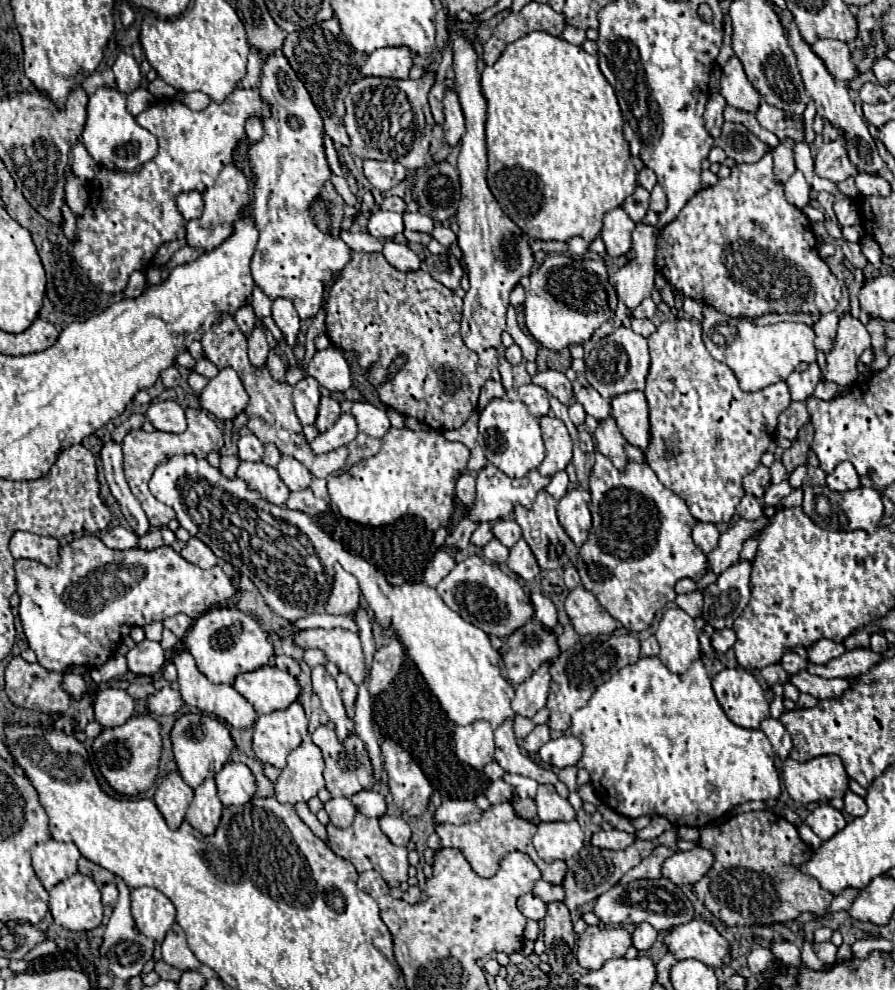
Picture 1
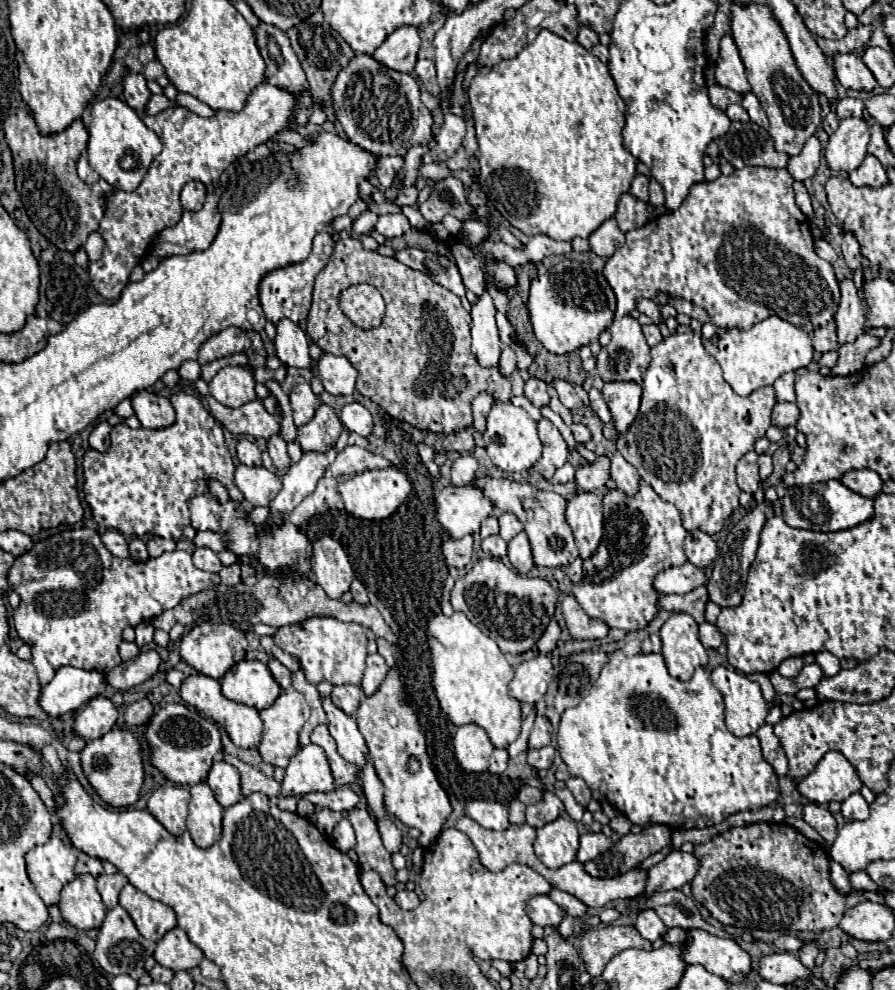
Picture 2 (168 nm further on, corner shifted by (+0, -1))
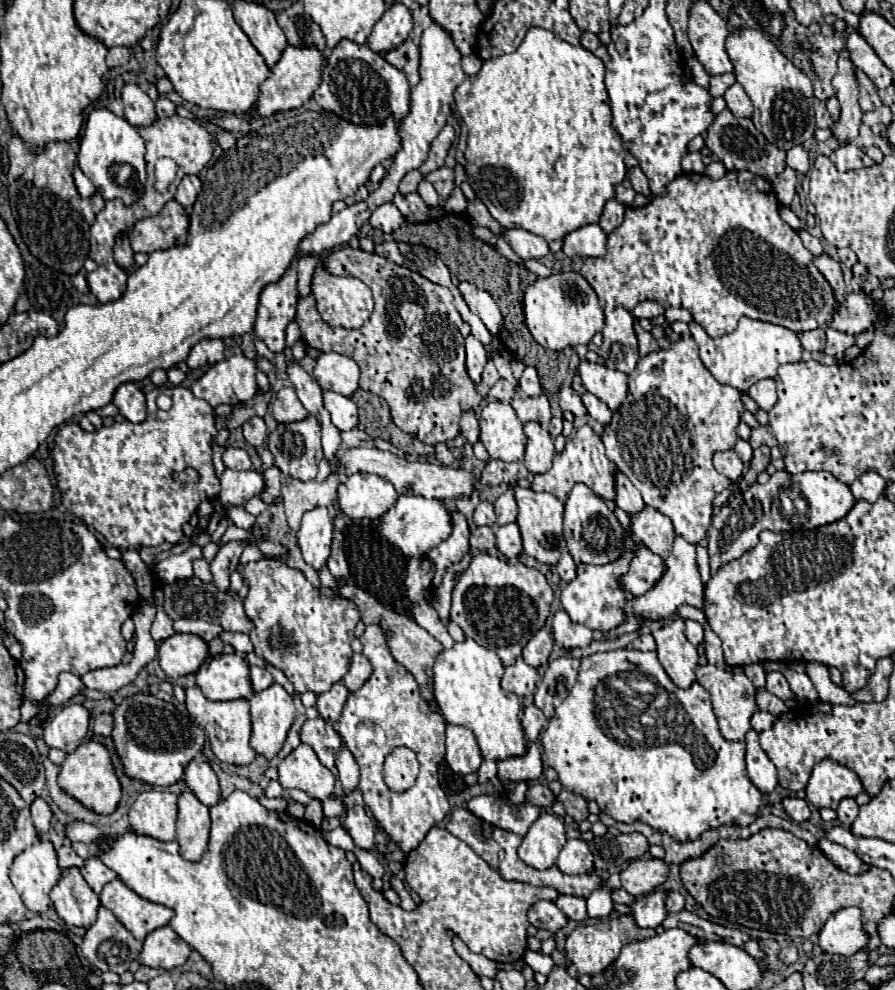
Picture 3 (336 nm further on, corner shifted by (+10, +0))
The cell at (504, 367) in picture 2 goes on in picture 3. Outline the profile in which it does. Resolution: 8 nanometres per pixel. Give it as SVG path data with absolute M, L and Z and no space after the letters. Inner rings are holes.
M488 362L488 364L484 366L484 372L482 372L482 384L486 384L488 388L492 388L498 380L500 380L500 374L498 374L494 362Z

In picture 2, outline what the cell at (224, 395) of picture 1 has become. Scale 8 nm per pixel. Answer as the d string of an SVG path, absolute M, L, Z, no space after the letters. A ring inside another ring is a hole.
M226 365L210 381L210 393L224 407L242 407L256 399L254 375L248 373L248 369Z

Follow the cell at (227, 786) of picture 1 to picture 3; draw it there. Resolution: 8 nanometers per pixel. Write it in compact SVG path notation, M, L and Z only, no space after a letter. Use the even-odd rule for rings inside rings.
M192 760L182 776L186 788L206 806L214 806L220 800L220 786L214 770L206 760Z

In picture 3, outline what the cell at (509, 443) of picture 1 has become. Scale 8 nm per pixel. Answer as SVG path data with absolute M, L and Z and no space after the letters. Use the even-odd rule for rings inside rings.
M488 402L480 414L480 442L496 460L522 460L526 436L514 408L504 402Z

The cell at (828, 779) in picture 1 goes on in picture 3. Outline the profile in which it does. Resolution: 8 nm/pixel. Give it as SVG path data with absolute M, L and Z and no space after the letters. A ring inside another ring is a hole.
M822 760L816 764L806 786L806 798L816 808L836 810L842 798L856 798L860 792L864 792L864 788L856 772L834 760Z

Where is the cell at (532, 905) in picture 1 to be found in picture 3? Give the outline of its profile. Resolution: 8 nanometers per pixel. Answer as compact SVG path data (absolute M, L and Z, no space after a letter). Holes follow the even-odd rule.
M548 900L536 902L528 912L528 920L532 926L548 930L548 932L556 932L556 930L564 928L568 922L568 918L556 908L556 904L548 902Z

